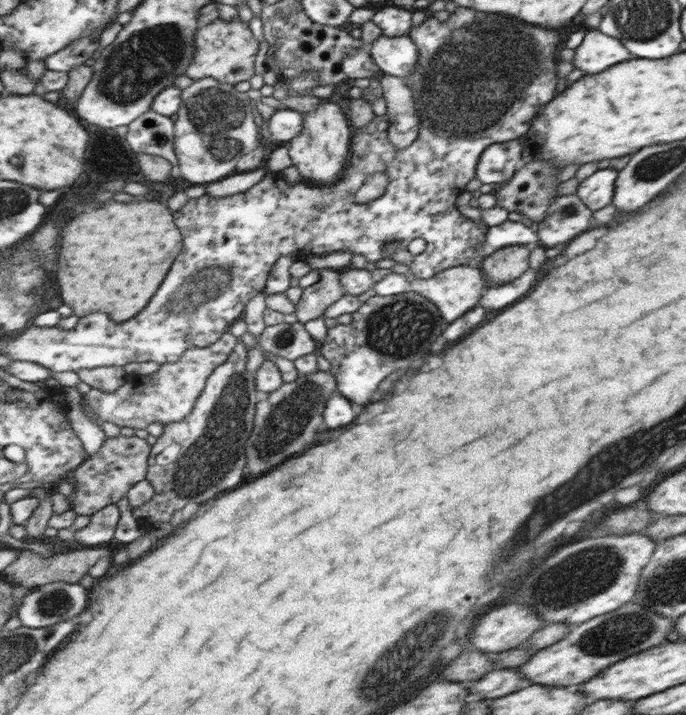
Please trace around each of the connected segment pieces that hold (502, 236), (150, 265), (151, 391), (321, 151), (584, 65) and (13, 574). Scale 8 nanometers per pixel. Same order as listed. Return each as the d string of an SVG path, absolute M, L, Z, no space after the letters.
M507 220L497 226L486 228L486 240L481 255L486 257L506 246L535 244L538 244L536 232L522 223Z
M147 200L129 204L113 202L105 208L85 212L77 216L73 222L65 224L61 242L61 268L57 274L61 284L61 296L65 298L63 302L73 306L77 316L87 316L87 310L107 312L111 316L111 322L120 324L129 321L137 312L141 312L143 306L149 302L151 294L159 288L171 262L182 248L181 234L173 222L173 214L175 210L171 210L167 202L147 202Z
M228 332L211 345L186 349L179 360L159 365L159 368L151 374L128 378L118 390L107 392L91 388L83 395L83 400L87 402L87 406L93 410L99 421L111 422L119 428L141 430L154 422L163 425L179 422L191 412L193 403L201 393L211 371L229 358L229 354L234 352L239 342L239 337Z
M326 101L311 112L301 113L301 117L301 132L284 144L288 148L292 168L299 172L304 183L322 188L333 185L350 165L351 138L355 136L355 126L347 118L347 108L339 106L339 102Z
M597 29L586 30L583 42L573 50L571 62L583 74L597 74L617 62L631 60L633 56L621 46L619 39L613 38Z
M88 547L85 549L72 549L68 553L52 554L49 558L42 558L41 556L31 556L31 552L25 552L19 558L19 562L12 563L11 566L3 570L3 574L7 581L19 583L19 586L34 589L45 584L55 581L67 581L68 583L77 583L83 576L89 574L89 570L101 560L101 558L110 557L111 549L108 550L104 547Z

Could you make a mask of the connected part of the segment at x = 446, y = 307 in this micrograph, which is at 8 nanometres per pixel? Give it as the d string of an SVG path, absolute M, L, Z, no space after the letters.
M467 264L442 270L431 278L414 278L408 286L409 290L434 303L439 314L443 314L443 320L453 322L477 306L485 284L479 268L469 268Z

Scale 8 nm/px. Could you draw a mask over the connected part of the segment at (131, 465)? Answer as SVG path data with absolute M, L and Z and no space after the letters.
M117 436L108 438L104 448L97 454L89 456L81 466L74 470L76 489L71 498L71 508L77 514L93 516L106 506L115 505L119 498L125 496L136 484L142 481L149 468L150 446L135 436L125 438Z

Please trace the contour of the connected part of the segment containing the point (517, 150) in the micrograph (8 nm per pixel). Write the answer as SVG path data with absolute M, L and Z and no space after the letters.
M514 141L495 142L483 150L475 178L483 184L508 181L521 162L521 144Z

